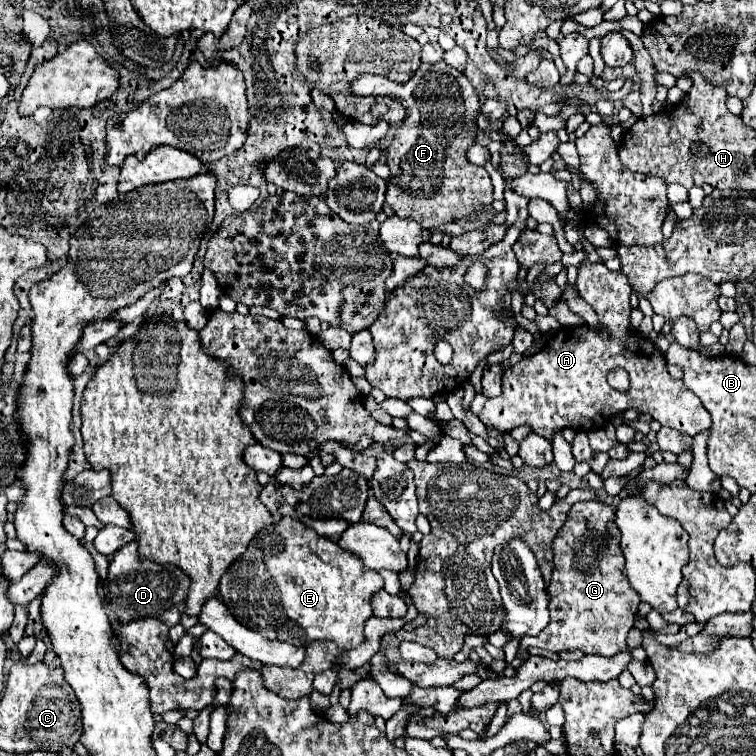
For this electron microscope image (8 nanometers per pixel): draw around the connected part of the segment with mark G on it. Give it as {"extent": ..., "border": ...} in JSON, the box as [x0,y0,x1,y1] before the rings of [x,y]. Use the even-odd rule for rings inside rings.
{"extent":[520,500,638,656],"border":[[[590,500],[576,502],[564,526],[554,538],[554,572],[548,586],[550,592],[550,624],[538,636],[523,636],[520,649],[542,648],[548,652],[582,650],[584,654],[614,656],[628,650],[626,634],[634,626],[638,614],[638,594],[624,576],[624,556],[620,550],[620,532],[614,524],[616,506]],[[588,548],[604,548],[596,552],[594,566],[588,568]]]}

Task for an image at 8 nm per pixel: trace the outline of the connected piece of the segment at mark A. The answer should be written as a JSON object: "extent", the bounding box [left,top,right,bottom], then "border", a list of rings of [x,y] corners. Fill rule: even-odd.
{"extent":[480,262,712,440],"border":[[[582,262],[576,286],[582,288],[582,298],[598,314],[602,328],[590,328],[588,324],[562,328],[540,352],[510,366],[502,378],[502,394],[486,402],[480,420],[500,432],[510,432],[512,428],[526,424],[532,432],[552,440],[554,434],[564,428],[574,428],[578,432],[606,428],[610,420],[632,408],[650,414],[662,426],[680,430],[688,436],[708,430],[712,420],[702,402],[686,390],[682,380],[668,374],[664,354],[640,332],[632,330],[632,288],[624,272],[612,272],[604,262]],[[616,366],[622,366],[630,374],[630,390],[626,394],[610,388],[606,382],[608,372]]]}

